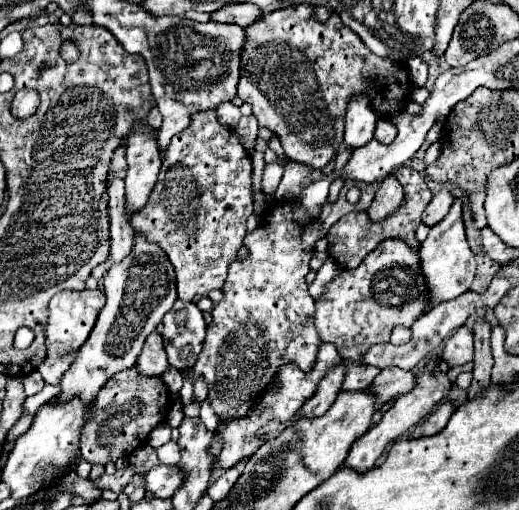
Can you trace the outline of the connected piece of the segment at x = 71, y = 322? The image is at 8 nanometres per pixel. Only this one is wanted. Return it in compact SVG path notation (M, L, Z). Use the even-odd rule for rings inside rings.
M81 290L81 292L59 292L49 302L49 324L47 324L47 358L39 364L39 372L47 384L59 384L65 370L71 366L75 352L87 340L95 326L95 320L103 308L103 290Z

